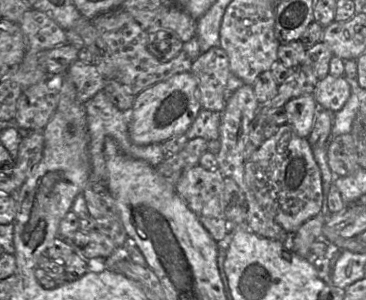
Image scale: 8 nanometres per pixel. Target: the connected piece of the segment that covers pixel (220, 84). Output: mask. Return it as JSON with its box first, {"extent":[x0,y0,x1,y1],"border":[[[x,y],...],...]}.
{"extent":[191,47,231,112],"border":[[[212,47],[193,61],[191,71],[197,83],[197,99],[203,109],[222,112],[227,101],[227,82],[231,74],[229,58],[221,47]]]}

